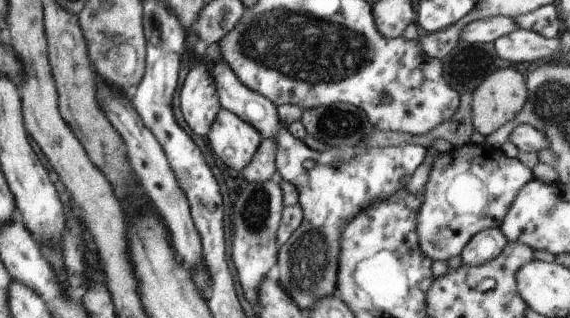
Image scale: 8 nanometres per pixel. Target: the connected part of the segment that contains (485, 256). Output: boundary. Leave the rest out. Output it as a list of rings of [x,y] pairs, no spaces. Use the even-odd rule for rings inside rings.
[[[499,228],[484,229],[476,233],[459,253],[464,265],[482,265],[498,255],[506,245],[506,239]]]

